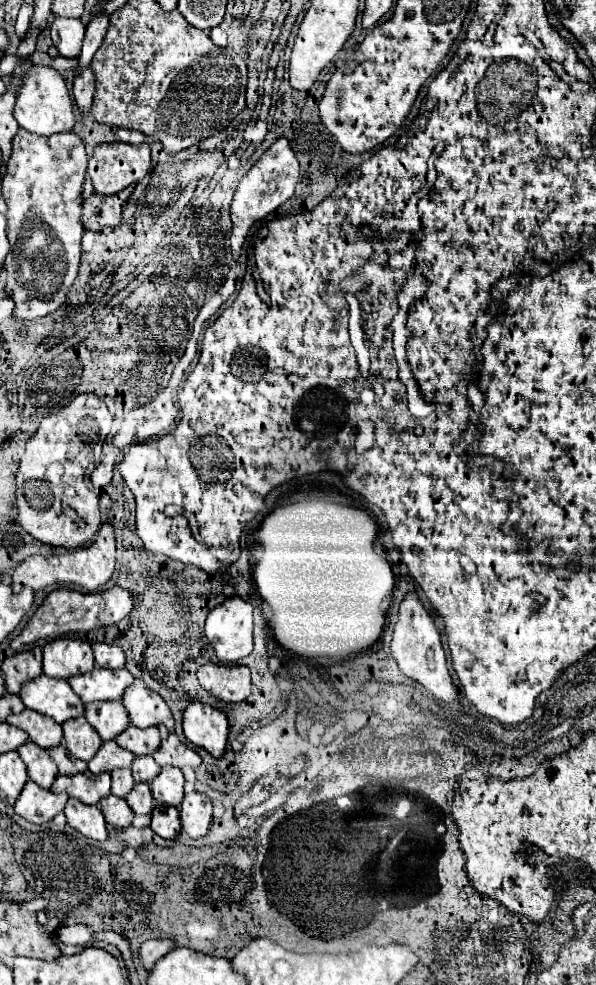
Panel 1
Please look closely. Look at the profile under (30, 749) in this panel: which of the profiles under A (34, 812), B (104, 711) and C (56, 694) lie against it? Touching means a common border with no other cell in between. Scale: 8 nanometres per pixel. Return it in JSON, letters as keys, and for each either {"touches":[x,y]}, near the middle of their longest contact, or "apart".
{"A":{"touches":[38,785]},"B":"apart","C":"apart"}

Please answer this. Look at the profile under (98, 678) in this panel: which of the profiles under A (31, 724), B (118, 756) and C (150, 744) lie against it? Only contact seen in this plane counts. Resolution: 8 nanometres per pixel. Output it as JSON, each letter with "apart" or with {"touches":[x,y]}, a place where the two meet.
{"A":"apart","B":"apart","C":"apart"}

